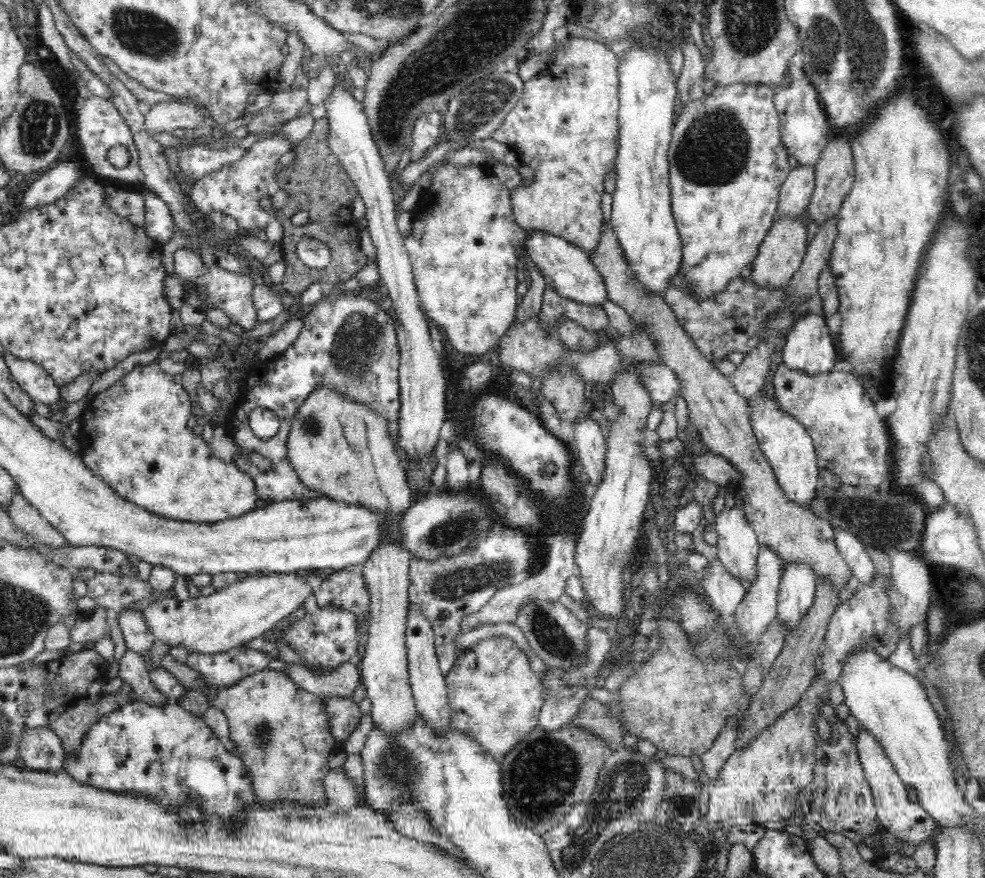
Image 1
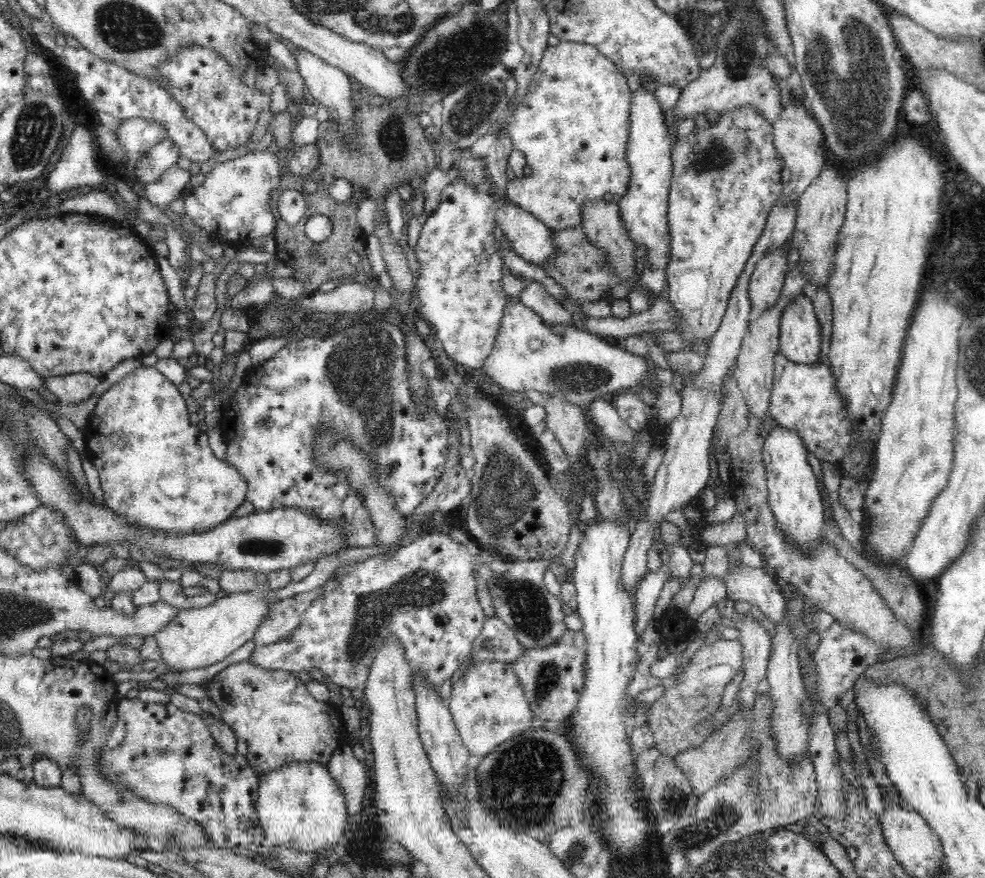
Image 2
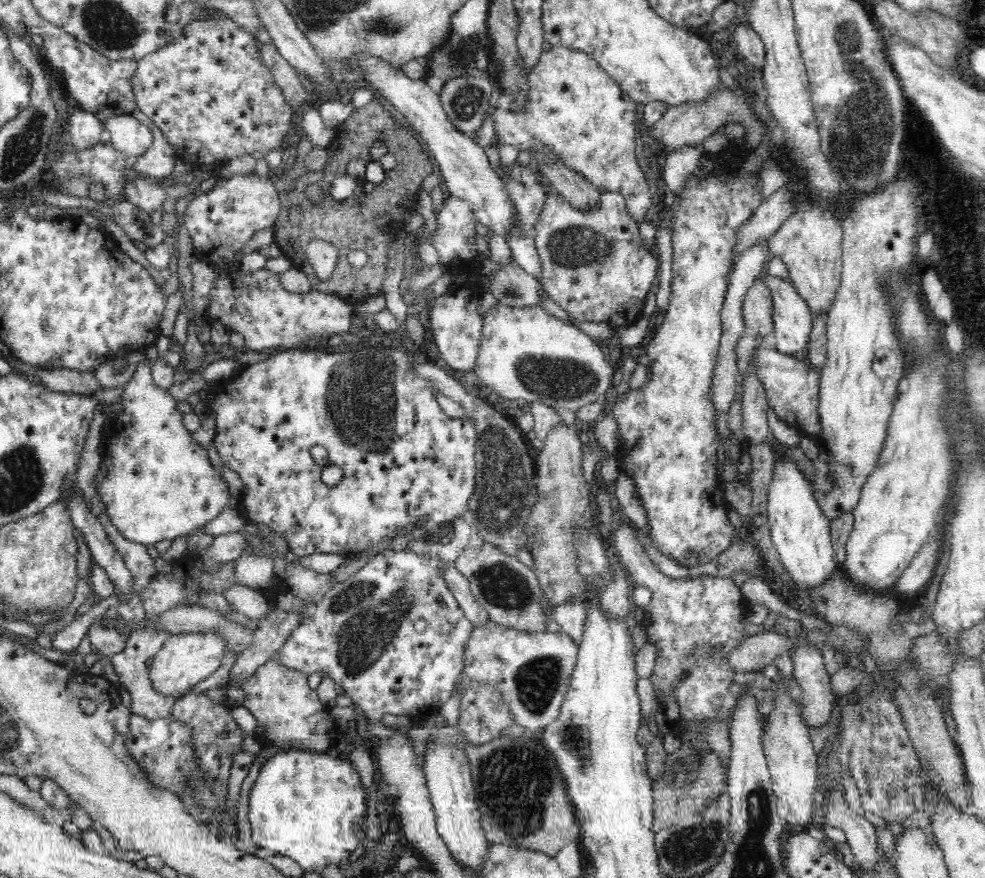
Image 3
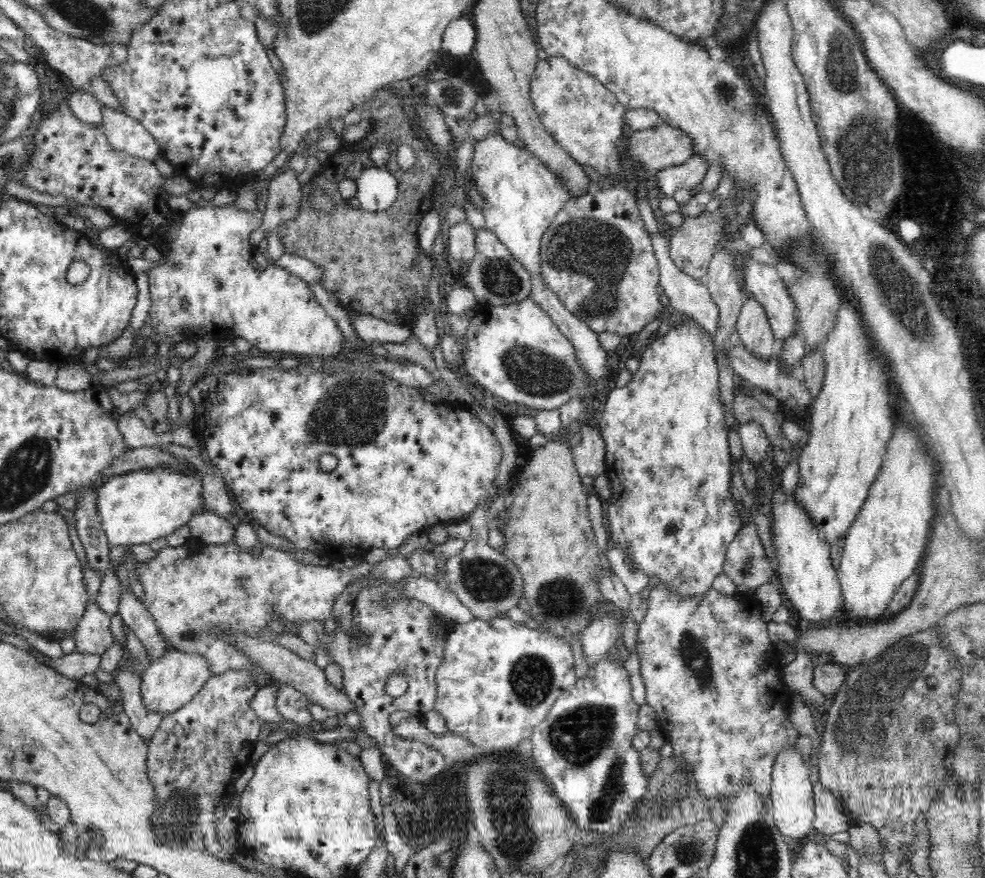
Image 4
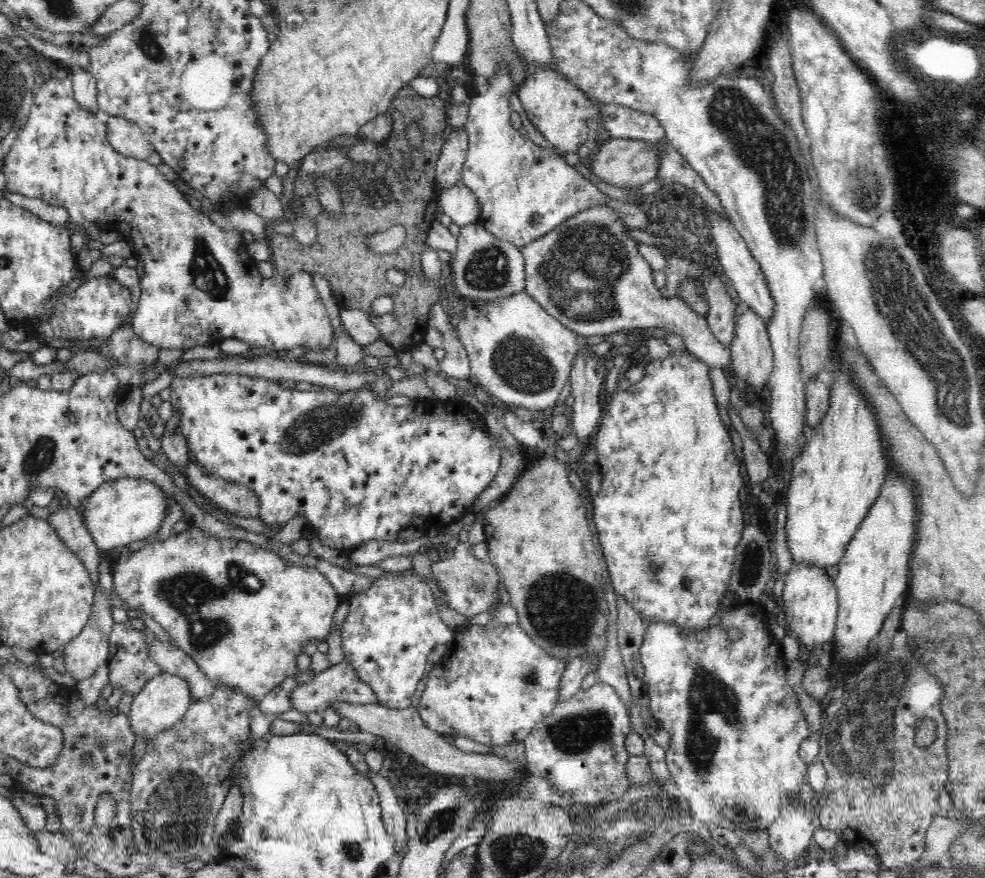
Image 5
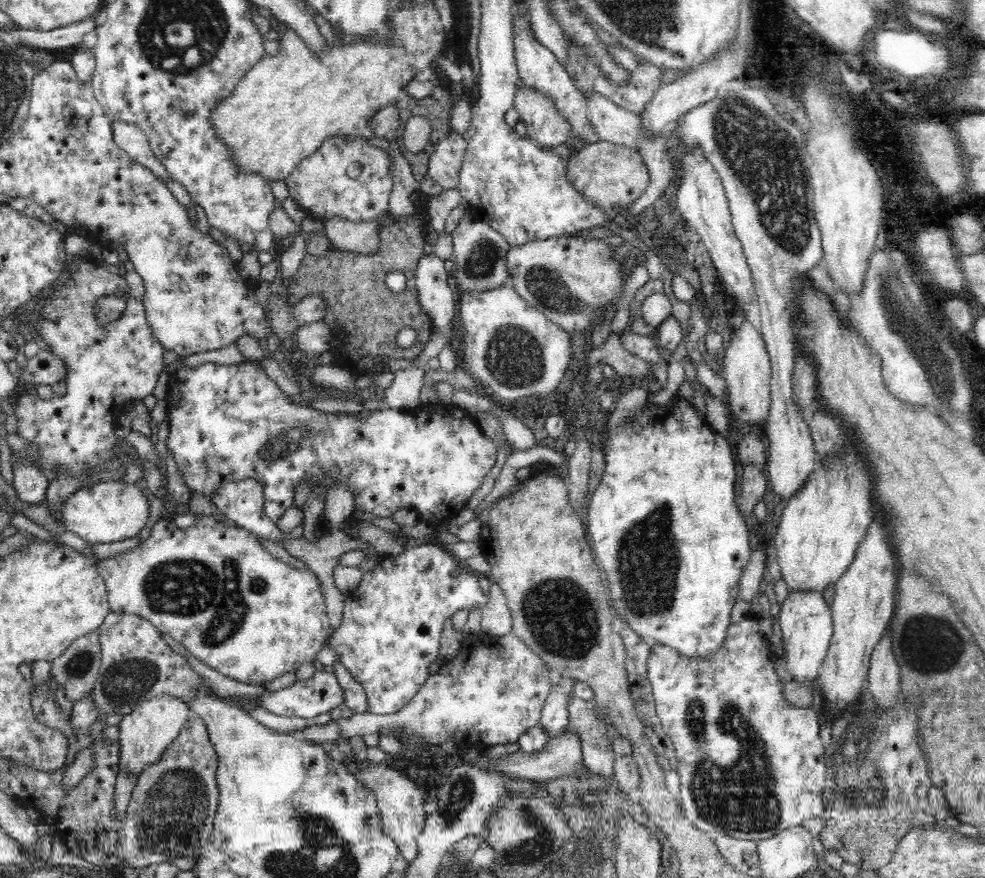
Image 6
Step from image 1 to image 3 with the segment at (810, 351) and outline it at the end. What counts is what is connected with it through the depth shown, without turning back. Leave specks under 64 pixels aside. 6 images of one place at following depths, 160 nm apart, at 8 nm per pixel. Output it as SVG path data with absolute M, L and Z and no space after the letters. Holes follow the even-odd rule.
M767 273L764 278L774 300L773 332L778 352L791 355L808 351L814 321L808 301L787 279Z

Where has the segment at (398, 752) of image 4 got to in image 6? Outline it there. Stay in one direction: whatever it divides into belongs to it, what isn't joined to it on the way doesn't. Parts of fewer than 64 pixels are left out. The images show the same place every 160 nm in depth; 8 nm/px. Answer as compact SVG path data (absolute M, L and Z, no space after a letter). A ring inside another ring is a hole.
M316 671L310 679L296 680L290 688L264 692L264 706L276 714L314 718L344 704L346 691L336 673Z

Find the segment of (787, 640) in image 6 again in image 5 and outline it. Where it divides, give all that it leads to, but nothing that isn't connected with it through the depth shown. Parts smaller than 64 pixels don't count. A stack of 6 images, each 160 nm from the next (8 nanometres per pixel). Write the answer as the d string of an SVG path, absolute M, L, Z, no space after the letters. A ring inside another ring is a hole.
M794 561L784 579L783 608L787 614L786 629L812 652L814 648L833 640L839 610L835 581L824 567L804 561Z

